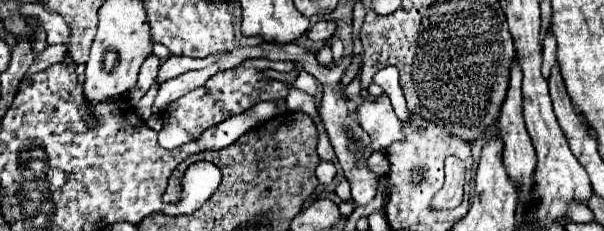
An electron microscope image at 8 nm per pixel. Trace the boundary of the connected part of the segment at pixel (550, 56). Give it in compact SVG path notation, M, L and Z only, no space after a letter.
M546 31L546 39L544 39L544 61L542 61L541 73L544 75L544 79L548 79L550 76L550 69L554 67L556 63L556 39L550 31Z

